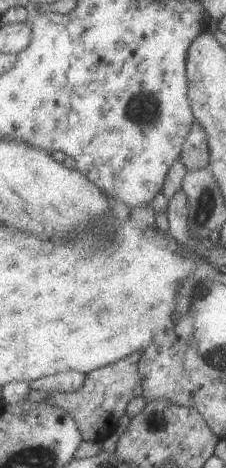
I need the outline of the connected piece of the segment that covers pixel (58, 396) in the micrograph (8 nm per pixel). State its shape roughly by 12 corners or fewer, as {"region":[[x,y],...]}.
{"region":[[146,349],[87,374],[45,402],[67,409],[84,439],[116,433],[130,401],[144,396]]}

